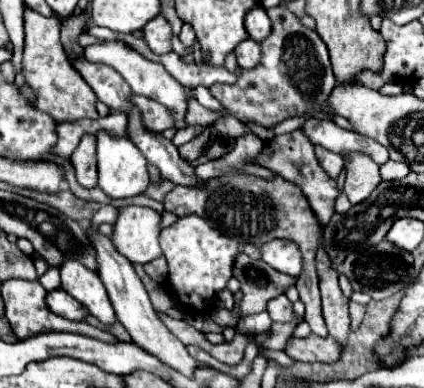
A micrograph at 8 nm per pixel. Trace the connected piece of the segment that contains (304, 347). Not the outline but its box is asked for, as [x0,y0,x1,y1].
[286,336,342,362]

